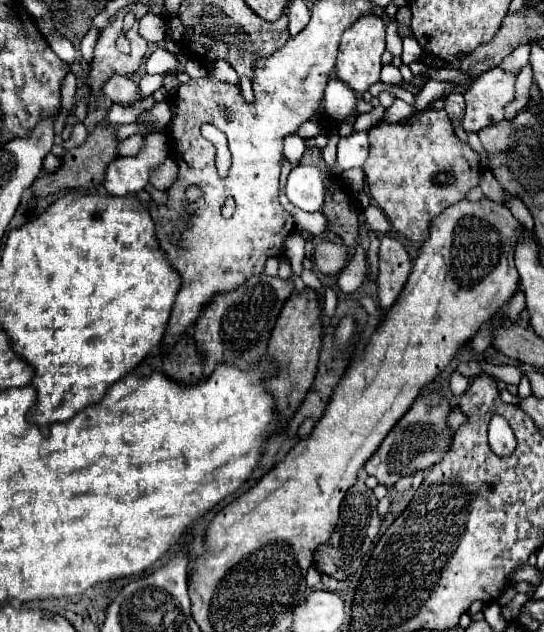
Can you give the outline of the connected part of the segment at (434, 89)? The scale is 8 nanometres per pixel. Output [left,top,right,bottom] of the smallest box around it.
[416,80,454,110]

